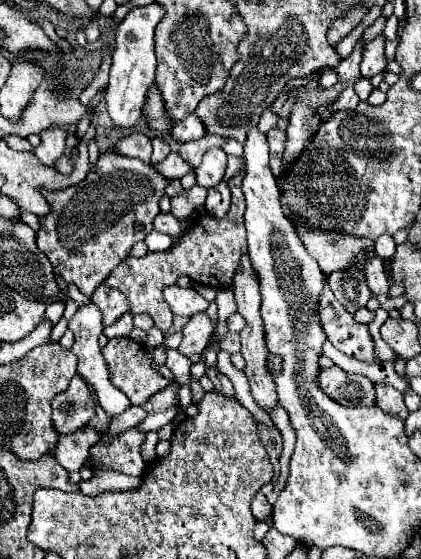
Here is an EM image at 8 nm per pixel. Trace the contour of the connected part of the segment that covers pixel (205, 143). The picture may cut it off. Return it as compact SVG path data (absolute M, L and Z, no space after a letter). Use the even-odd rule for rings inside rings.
M204 134L200 140L194 140L194 142L186 142L180 146L180 154L186 162L190 162L192 168L198 168L200 166L200 160L202 156L214 148L214 146L224 146L224 138L222 136L210 136L210 134Z

